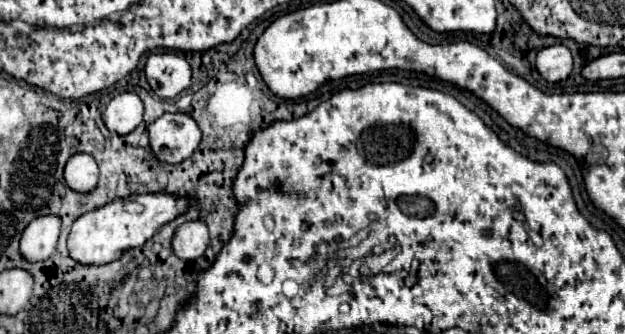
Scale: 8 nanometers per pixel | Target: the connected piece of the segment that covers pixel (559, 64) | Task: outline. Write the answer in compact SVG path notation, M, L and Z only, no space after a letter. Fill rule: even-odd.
M564 45L544 47L536 55L536 69L550 83L558 83L558 81L566 79L572 73L570 49Z

